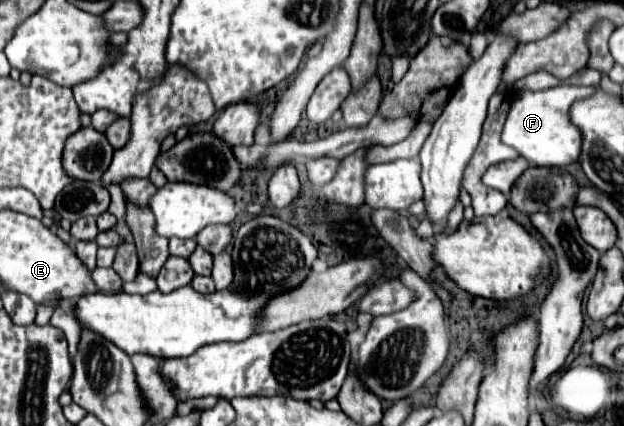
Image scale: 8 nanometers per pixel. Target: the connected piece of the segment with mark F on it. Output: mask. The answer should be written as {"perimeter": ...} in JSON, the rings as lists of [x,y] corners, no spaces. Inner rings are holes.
{"perimeter":[[[552,87],[542,91],[522,91],[512,101],[502,141],[514,147],[532,167],[566,167],[580,155],[580,131],[570,123],[568,107],[580,97],[592,95],[592,87]]]}

